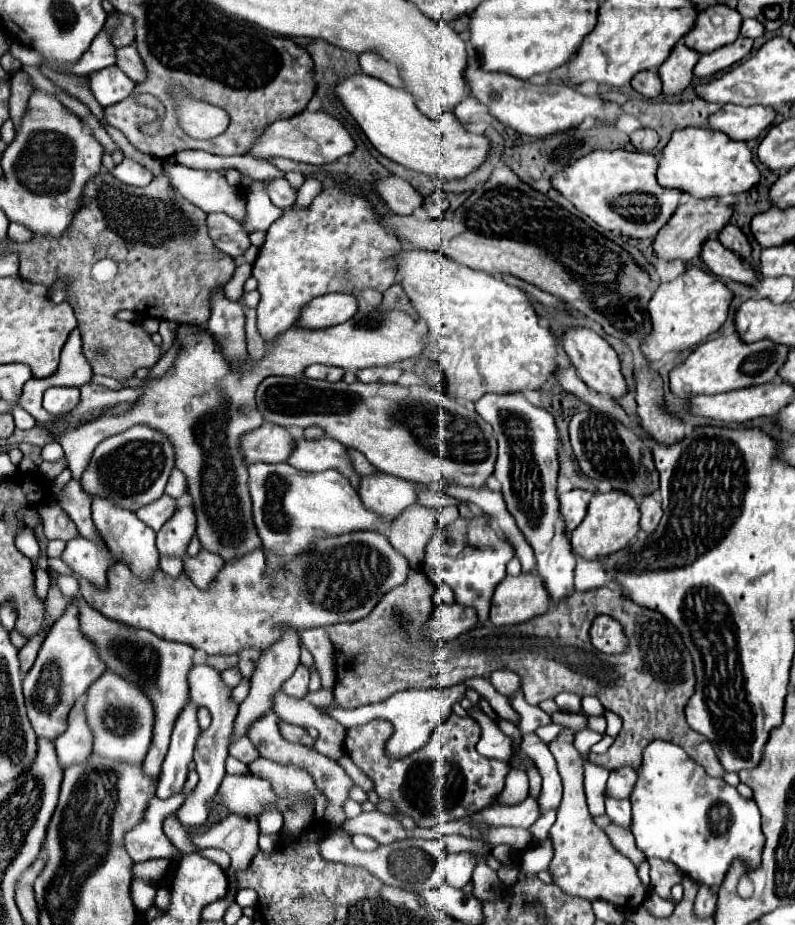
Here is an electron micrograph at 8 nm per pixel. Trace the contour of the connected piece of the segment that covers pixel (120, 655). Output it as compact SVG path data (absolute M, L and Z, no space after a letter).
M82 597L72 599L72 603L78 607L80 631L94 643L102 663L106 663L106 669L114 671L116 675L120 675L126 681L140 687L142 693L154 705L154 737L152 737L152 745L148 749L142 769L146 775L157 778L161 772L166 751L168 751L174 723L176 723L180 711L184 709L184 705L188 703L186 675L192 667L194 649L188 645L182 645L182 643L166 641L158 635L150 635L150 631L136 629L136 627L124 625L124 623L116 623L114 619L108 619L100 611L92 609Z

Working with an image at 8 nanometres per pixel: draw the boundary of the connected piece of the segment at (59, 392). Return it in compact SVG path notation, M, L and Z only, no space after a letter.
M50 387L44 393L44 409L48 411L48 407L76 407L80 399L80 391L78 387Z

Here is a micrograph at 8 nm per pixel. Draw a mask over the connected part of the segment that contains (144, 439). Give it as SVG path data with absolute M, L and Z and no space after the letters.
M132 427L120 435L108 437L92 453L92 459L82 473L82 489L90 495L110 499L114 505L138 511L164 495L166 481L174 469L174 449L168 439L152 427Z

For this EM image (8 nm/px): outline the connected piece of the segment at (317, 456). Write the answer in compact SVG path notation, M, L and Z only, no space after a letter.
M322 437L316 441L298 439L298 449L294 451L294 455L290 455L288 463L304 471L336 469L350 481L354 489L360 487L360 475L352 467L348 449L330 437Z

